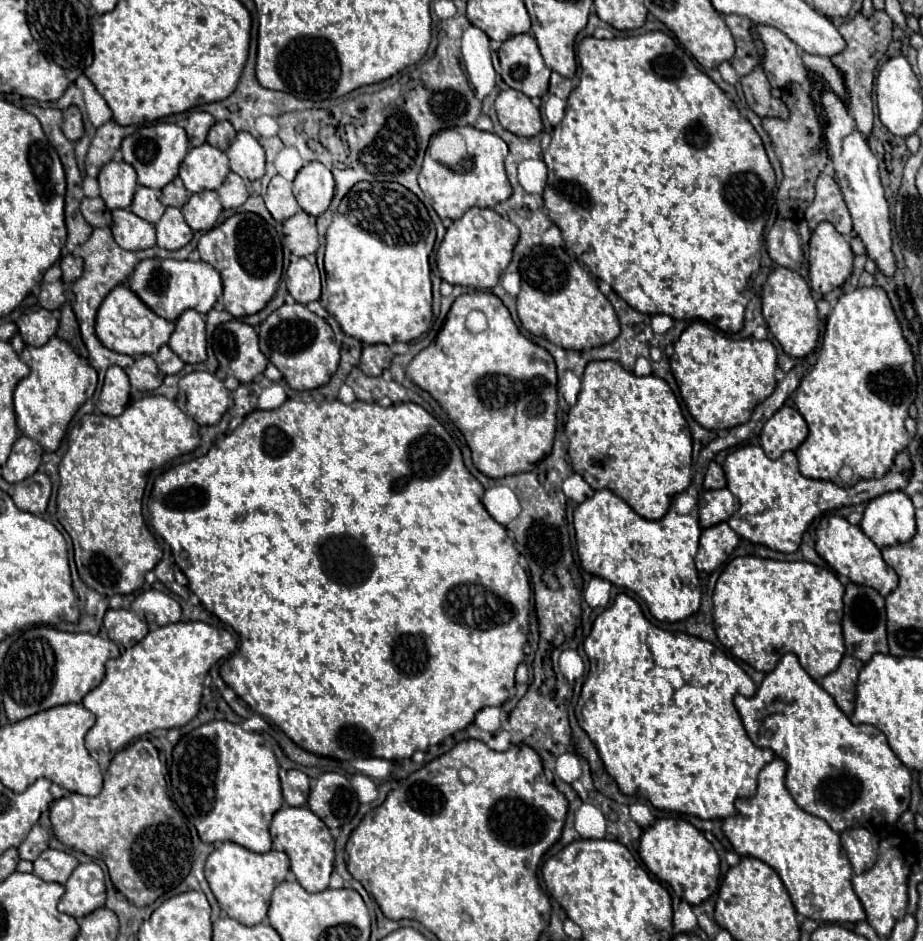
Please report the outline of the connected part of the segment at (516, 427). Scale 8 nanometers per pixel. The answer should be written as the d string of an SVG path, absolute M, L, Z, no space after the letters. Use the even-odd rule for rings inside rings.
M474 291L460 295L454 301L452 309L448 311L448 319L442 331L438 333L436 341L430 343L426 349L422 349L406 367L406 377L440 403L440 407L448 413L448 417L466 437L466 443L472 451L474 467L486 477L498 479L506 475L526 473L528 469L532 469L528 465L536 465L550 453L556 431L556 407L558 407L556 365L546 349L522 337L508 309L494 293ZM472 309L480 309L486 315L488 319L486 331L470 333L466 329L464 321Z

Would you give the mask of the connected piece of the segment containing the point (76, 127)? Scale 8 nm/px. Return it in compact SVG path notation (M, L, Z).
M68 107L62 111L64 113L64 123L62 123L62 131L70 141L78 141L84 133L84 123L82 123L82 115L78 111L78 107Z

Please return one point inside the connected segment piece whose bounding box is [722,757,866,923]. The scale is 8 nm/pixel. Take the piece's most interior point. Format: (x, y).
(802, 849)

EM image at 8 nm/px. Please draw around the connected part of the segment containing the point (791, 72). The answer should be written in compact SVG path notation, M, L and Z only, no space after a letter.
M756 25L756 29L766 47L764 71L768 75L770 85L782 89L790 83L806 83L810 79L810 73L802 63L798 45L774 27Z

